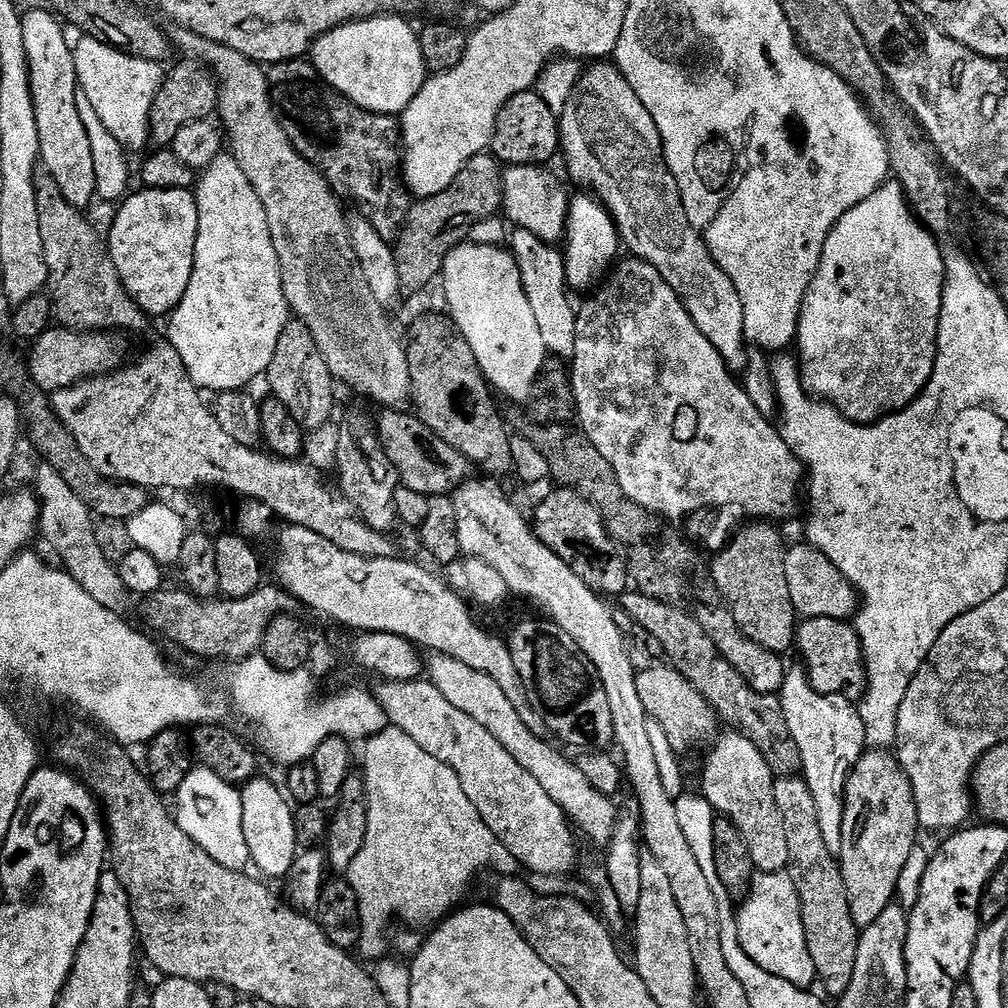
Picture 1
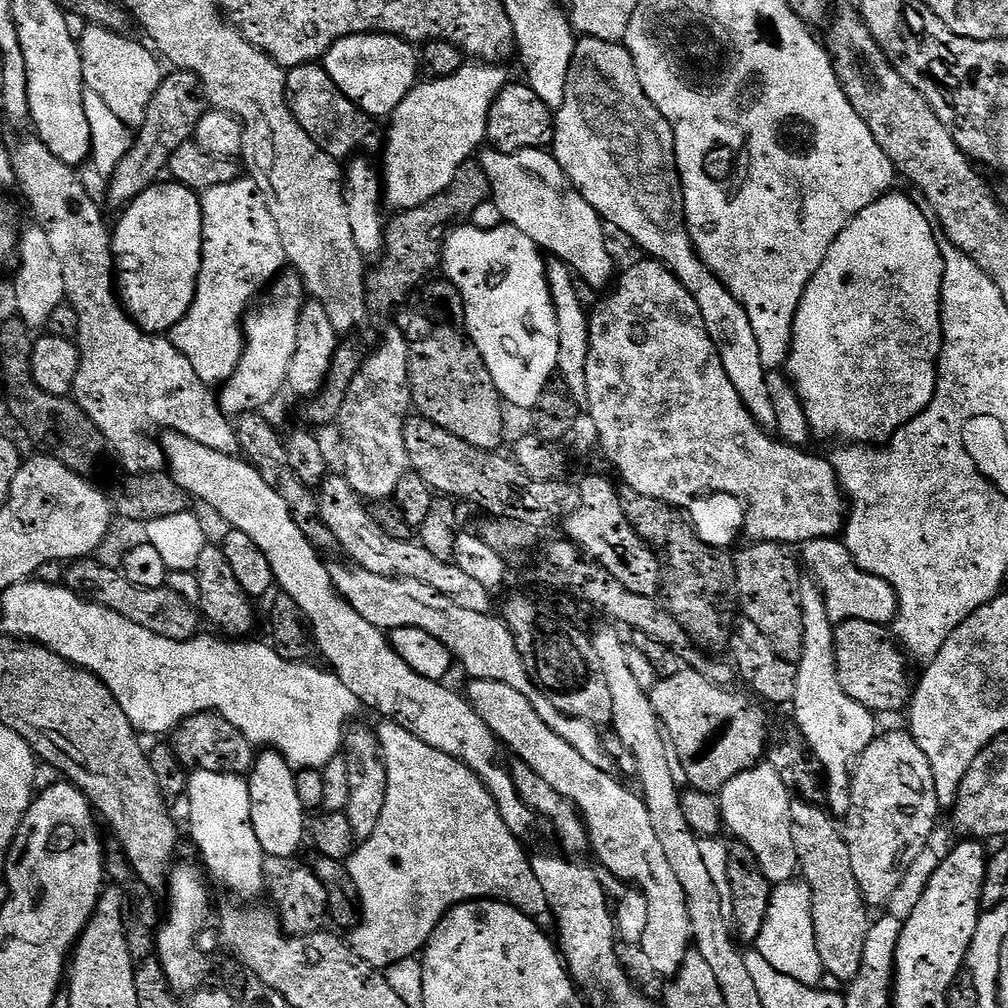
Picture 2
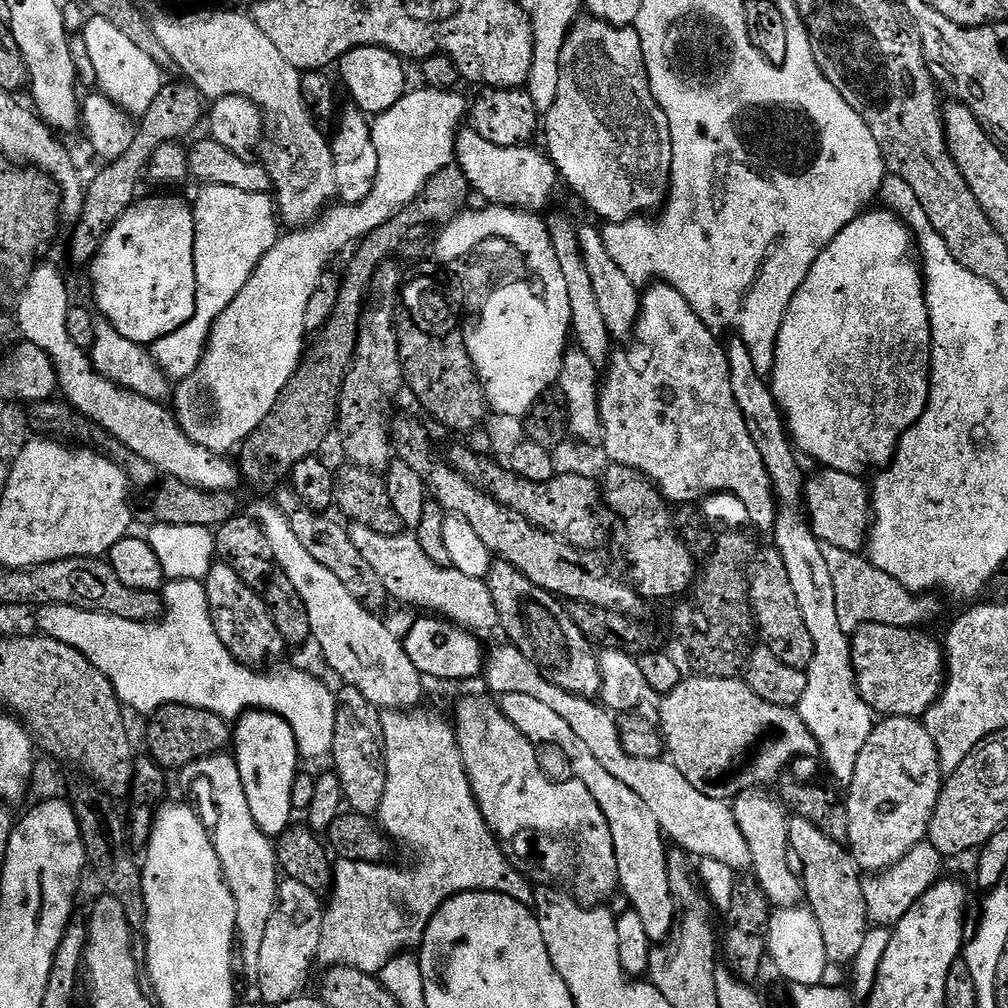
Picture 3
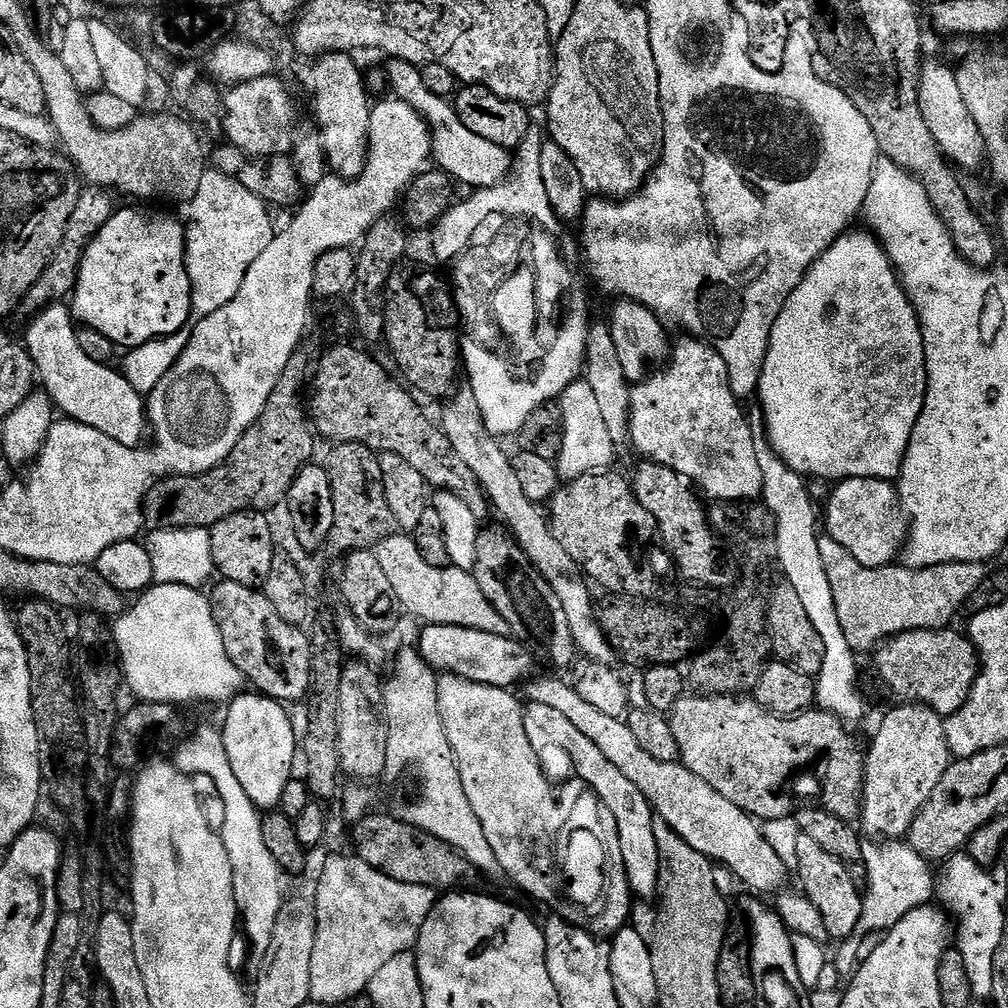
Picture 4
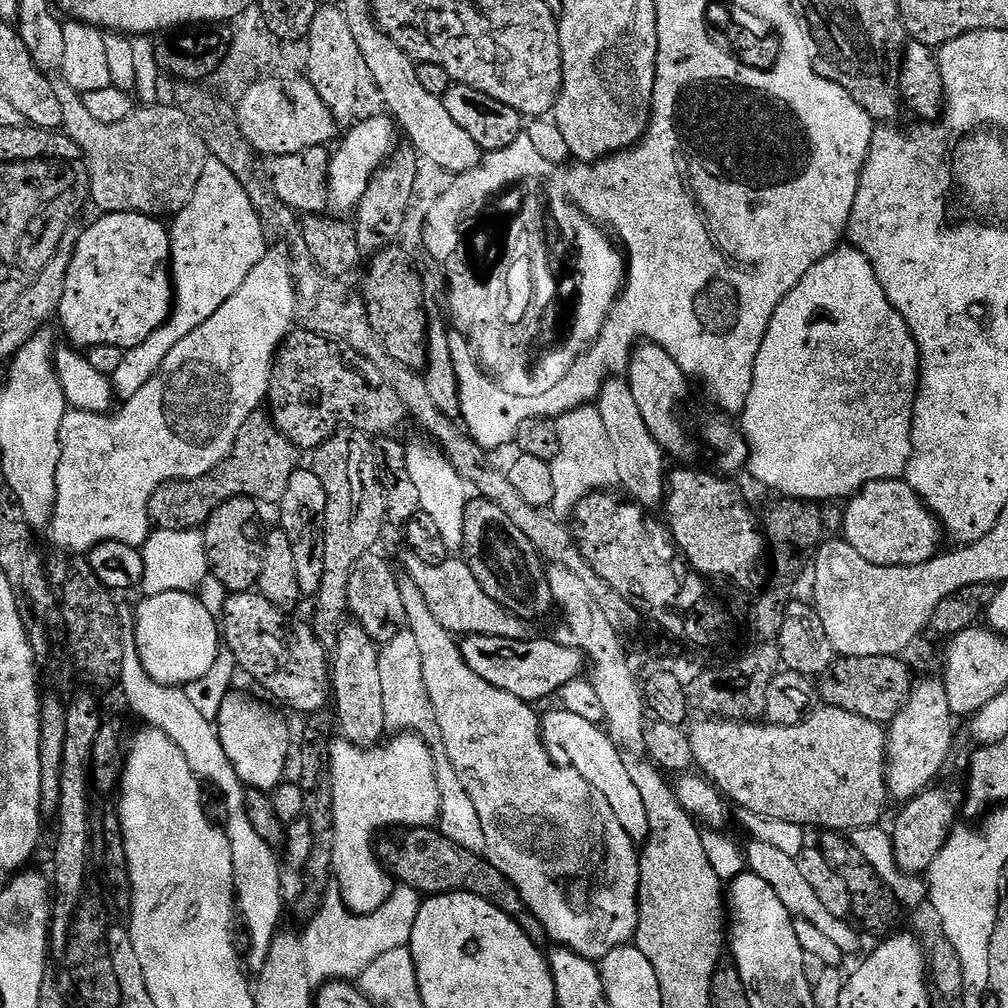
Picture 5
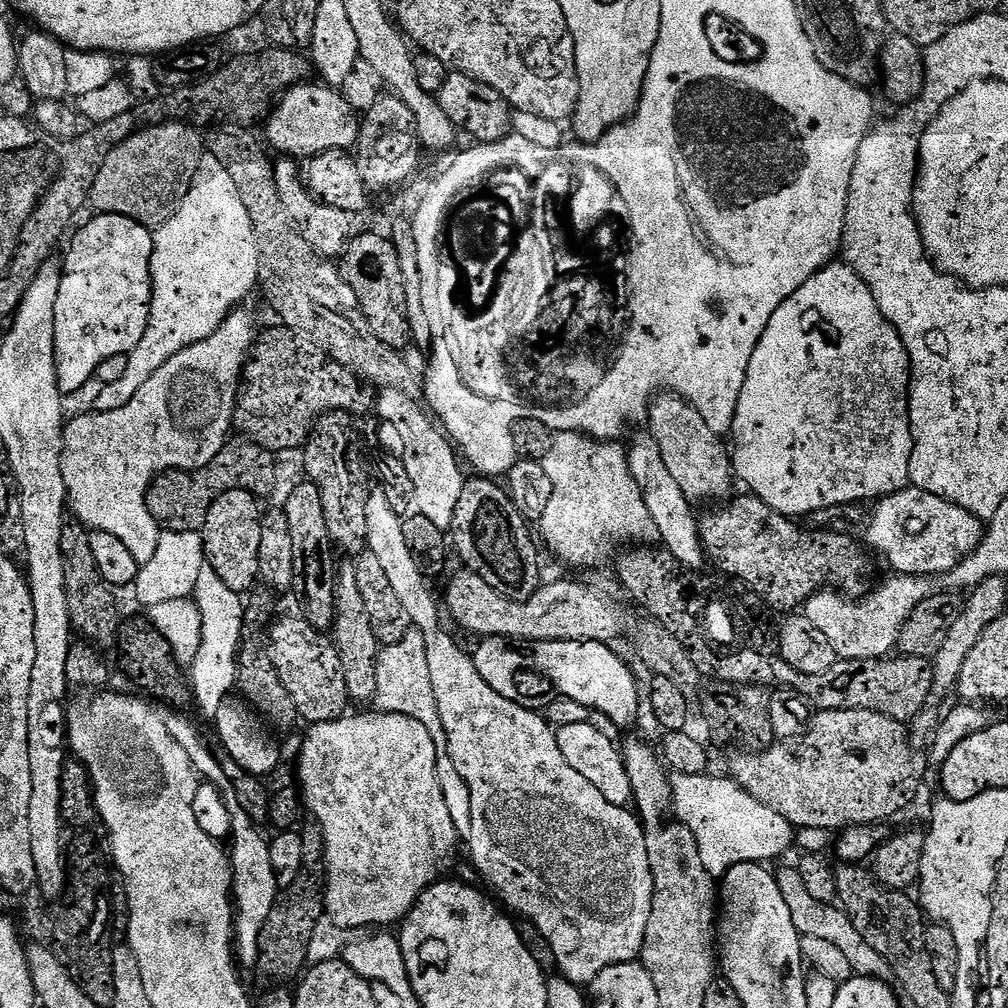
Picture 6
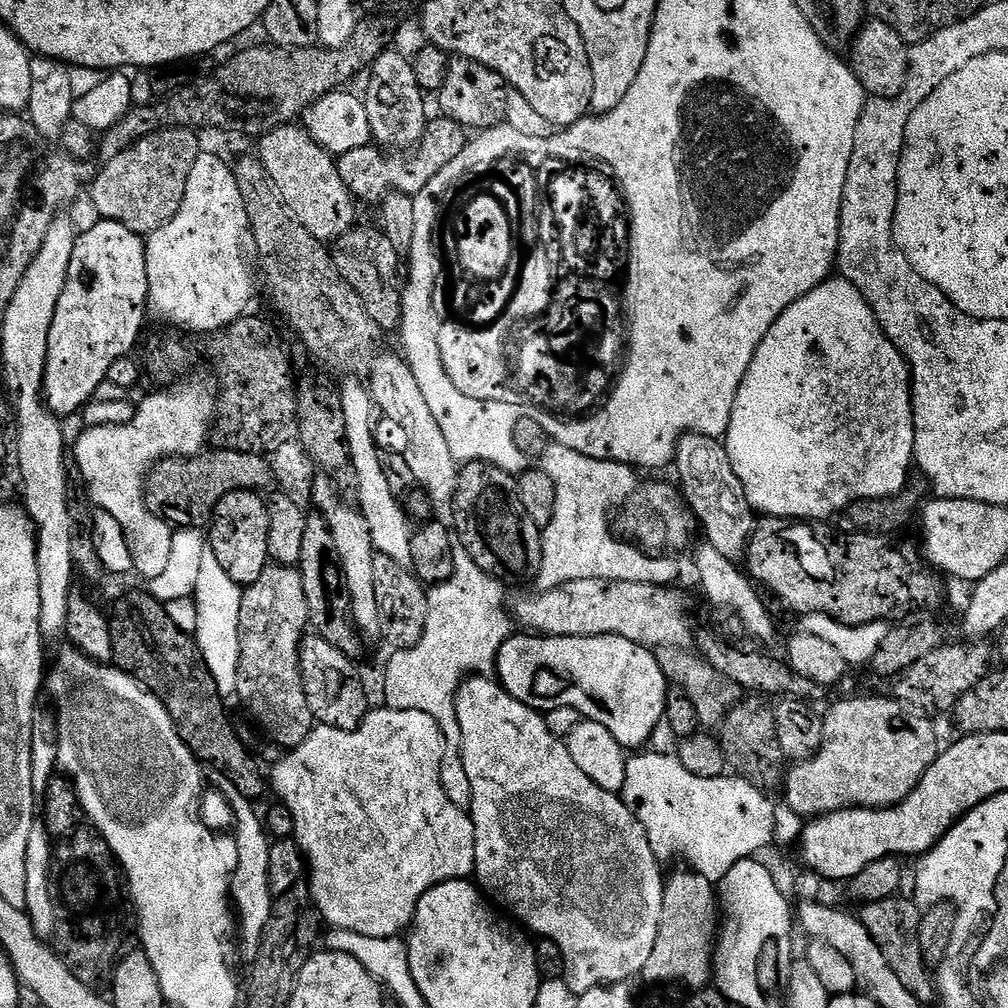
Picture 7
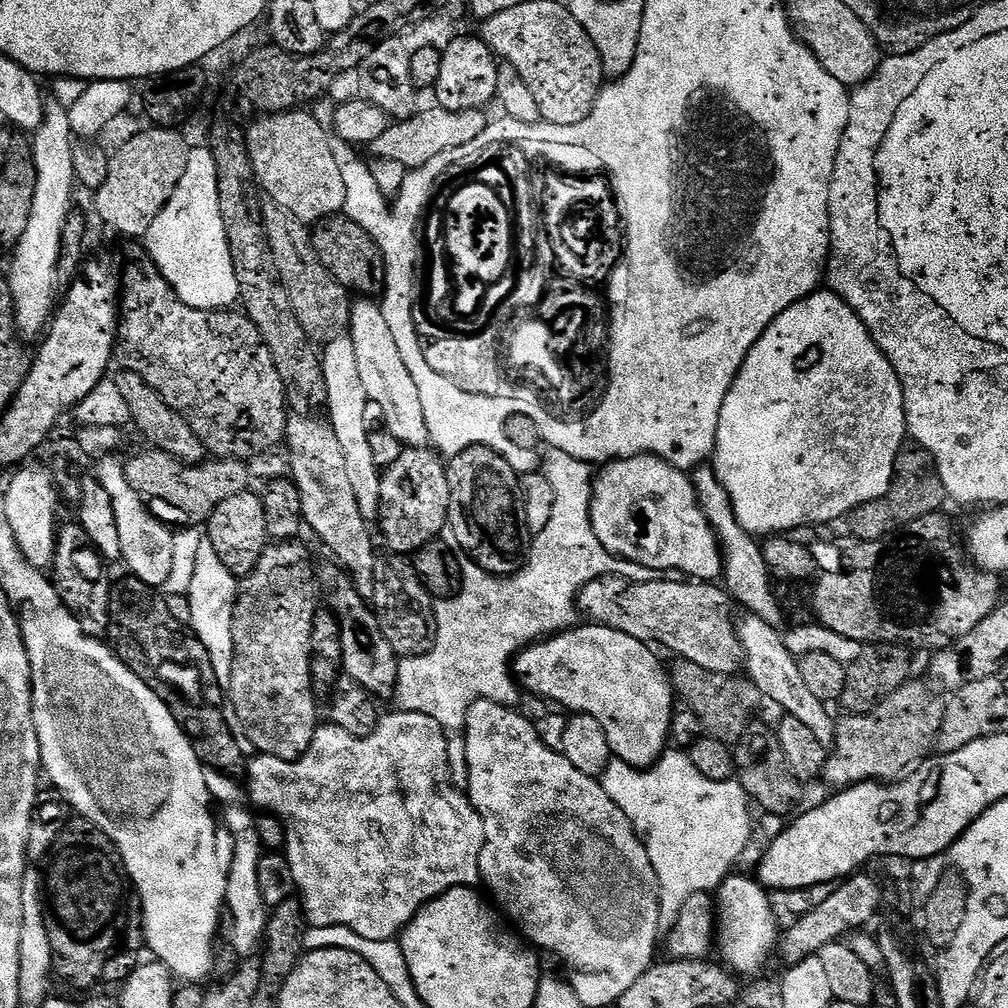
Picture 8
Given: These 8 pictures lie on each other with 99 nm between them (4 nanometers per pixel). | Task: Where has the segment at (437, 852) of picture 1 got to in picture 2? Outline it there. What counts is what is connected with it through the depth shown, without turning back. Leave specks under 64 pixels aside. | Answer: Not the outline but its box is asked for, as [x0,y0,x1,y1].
[346,722,549,970]

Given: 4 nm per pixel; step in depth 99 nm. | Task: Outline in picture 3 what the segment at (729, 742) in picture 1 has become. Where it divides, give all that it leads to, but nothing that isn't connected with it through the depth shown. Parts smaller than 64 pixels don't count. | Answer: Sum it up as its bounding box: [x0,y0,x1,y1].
[732,791,806,909]

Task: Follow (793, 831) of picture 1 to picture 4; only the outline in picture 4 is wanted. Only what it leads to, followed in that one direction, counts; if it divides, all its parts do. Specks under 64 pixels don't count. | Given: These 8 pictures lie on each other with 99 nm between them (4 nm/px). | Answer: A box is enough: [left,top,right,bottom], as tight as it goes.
[795,834,862,941]

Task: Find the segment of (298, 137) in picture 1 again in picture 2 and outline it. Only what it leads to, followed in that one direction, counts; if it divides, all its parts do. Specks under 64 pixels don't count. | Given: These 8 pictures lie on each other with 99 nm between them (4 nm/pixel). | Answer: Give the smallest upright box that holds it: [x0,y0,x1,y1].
[286,63,382,162]

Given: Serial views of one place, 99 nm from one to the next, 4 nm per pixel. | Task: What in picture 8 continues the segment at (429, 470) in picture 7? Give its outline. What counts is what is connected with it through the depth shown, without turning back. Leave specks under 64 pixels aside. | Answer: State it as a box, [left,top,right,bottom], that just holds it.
[349,298,430,448]

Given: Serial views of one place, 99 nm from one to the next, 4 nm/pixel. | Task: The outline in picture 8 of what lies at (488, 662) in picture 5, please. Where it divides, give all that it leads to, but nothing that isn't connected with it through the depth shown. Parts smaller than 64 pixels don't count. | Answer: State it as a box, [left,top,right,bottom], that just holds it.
[514,622,674,770]

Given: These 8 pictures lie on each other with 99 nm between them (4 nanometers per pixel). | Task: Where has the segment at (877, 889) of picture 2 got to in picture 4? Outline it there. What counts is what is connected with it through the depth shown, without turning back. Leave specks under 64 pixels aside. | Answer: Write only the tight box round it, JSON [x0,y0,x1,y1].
[858,703,950,842]

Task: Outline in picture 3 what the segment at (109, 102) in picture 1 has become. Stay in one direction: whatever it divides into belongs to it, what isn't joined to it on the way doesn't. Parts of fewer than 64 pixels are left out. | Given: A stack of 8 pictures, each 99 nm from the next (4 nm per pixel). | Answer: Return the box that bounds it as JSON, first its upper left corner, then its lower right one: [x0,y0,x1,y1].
[83,30,165,118]

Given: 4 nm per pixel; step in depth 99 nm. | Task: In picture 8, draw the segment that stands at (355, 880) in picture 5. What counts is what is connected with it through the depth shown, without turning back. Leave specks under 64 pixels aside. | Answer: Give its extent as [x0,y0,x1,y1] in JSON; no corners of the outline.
[246,711,486,942]

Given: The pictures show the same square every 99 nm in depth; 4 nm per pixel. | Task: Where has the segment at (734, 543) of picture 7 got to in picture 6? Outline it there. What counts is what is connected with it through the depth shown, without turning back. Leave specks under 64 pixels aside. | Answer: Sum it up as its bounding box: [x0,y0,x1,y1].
[646,390,734,506]

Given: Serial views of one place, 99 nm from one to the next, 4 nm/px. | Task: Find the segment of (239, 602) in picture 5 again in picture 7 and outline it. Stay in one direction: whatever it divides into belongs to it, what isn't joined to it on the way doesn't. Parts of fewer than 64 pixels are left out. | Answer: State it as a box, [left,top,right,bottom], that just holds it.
[300,634,370,730]

